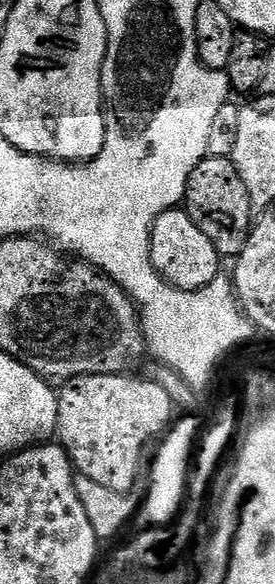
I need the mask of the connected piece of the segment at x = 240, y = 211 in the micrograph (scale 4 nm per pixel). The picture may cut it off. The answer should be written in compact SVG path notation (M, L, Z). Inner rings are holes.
M203 158L193 168L187 185L187 196L185 199L187 214L209 236L213 248L217 248L220 259L234 260L239 257L245 248L247 238L251 235L253 225L253 207L249 188L245 188L245 180L237 172L234 162L230 158Z

